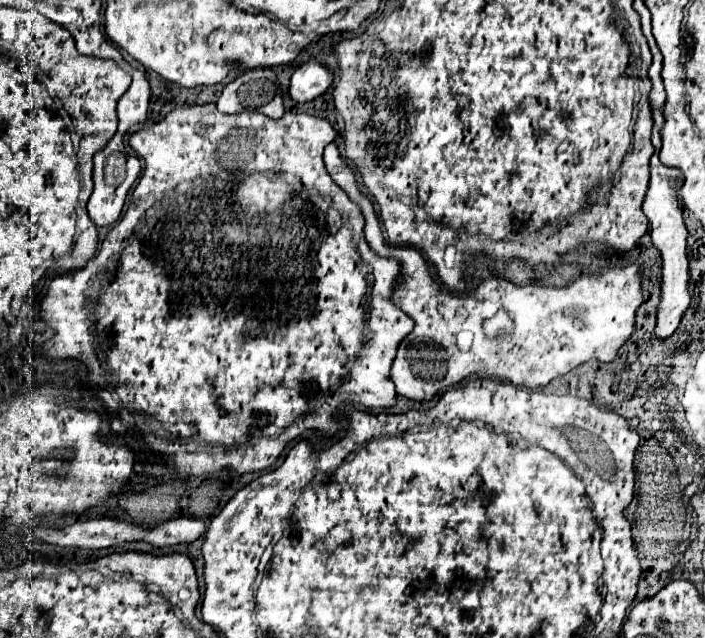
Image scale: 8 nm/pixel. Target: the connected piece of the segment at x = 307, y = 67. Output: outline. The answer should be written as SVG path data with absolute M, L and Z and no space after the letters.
M307 61L293 73L289 95L297 103L307 103L321 97L331 87L331 83L333 73L325 65L317 61Z

